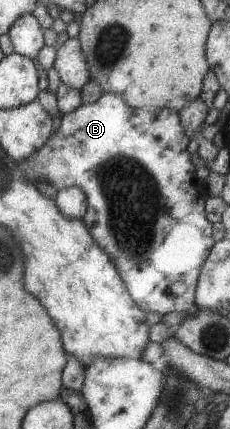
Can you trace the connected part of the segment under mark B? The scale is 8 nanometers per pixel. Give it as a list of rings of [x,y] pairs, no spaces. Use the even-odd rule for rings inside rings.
[[[105,92],[101,94],[97,101],[90,104],[80,103],[77,109],[74,109],[71,113],[63,114],[57,131],[51,134],[36,152],[16,162],[16,168],[20,170],[27,182],[35,183],[37,179],[43,178],[44,181],[56,187],[77,186],[83,191],[86,195],[86,212],[81,219],[84,226],[93,241],[112,259],[113,265],[116,267],[129,295],[133,298],[134,303],[139,306],[139,309],[145,313],[153,311],[153,313],[163,315],[170,311],[191,311],[194,307],[194,291],[197,287],[201,265],[203,265],[210,249],[214,246],[214,241],[211,238],[212,224],[207,221],[204,209],[204,203],[209,194],[206,191],[206,183],[194,176],[196,169],[191,164],[190,154],[186,149],[188,141],[189,139],[183,131],[176,111],[169,108],[130,108],[122,97]]]

